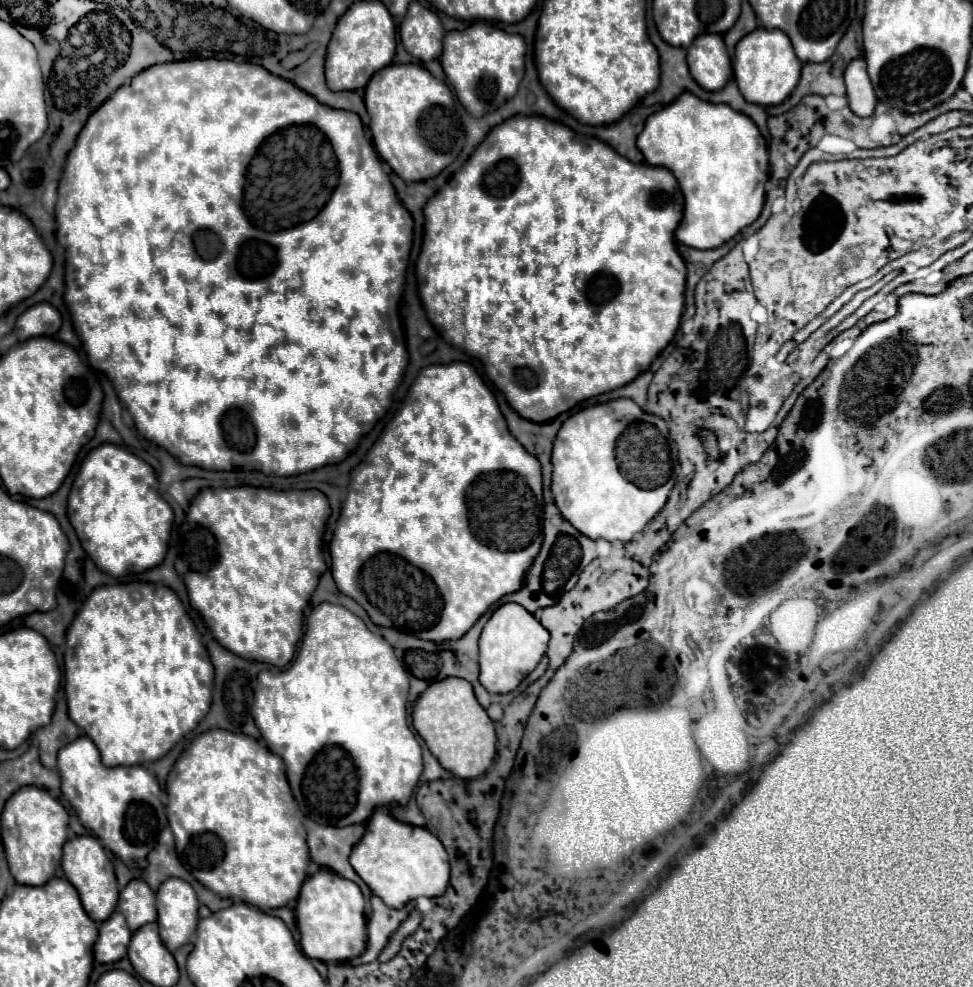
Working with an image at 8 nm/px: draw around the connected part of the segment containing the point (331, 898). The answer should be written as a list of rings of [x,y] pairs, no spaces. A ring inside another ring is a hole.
[[[328,868],[318,870],[302,884],[294,910],[300,930],[300,946],[308,958],[316,958],[322,962],[346,962],[364,950],[364,898],[360,888],[350,880],[336,876],[336,872]]]

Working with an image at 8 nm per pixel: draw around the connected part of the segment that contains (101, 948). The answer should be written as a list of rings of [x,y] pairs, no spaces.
[[[114,912],[108,920],[100,924],[100,934],[94,944],[94,958],[100,964],[112,964],[126,956],[126,946],[132,932],[120,912]]]

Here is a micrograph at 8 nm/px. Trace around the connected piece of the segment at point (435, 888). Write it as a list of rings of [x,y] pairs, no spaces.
[[[376,808],[366,822],[362,840],[352,848],[350,864],[356,874],[380,896],[390,908],[400,908],[418,896],[440,896],[448,886],[450,864],[442,842],[424,826],[412,826],[392,818],[382,808]]]

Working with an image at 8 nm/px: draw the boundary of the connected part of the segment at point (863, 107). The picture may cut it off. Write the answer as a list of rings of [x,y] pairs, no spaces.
[[[854,58],[846,66],[844,82],[846,82],[846,96],[848,96],[850,110],[858,116],[872,116],[876,106],[876,94],[868,80],[866,64],[862,58]]]

